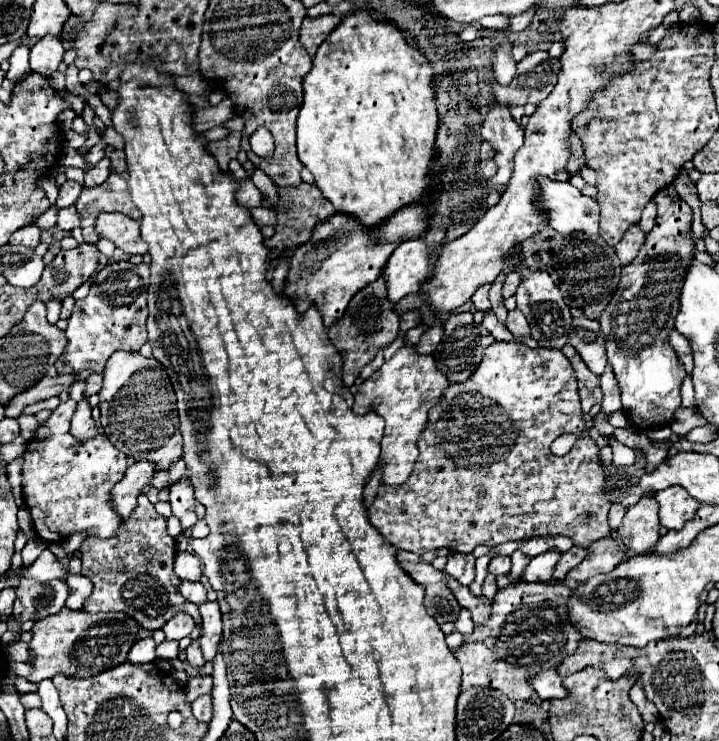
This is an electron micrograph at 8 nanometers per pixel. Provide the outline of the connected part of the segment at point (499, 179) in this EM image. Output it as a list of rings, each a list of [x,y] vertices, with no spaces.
[[[498,102],[490,104],[482,124],[482,138],[494,146],[494,160],[498,164],[498,172],[488,180],[488,188],[506,186],[514,170],[514,154],[524,144],[524,130],[514,122],[508,106],[500,106]]]

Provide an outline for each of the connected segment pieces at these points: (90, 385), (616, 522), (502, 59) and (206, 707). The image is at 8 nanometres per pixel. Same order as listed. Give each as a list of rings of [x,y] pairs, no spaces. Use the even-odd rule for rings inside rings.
[[[92,374],[86,378],[86,390],[84,390],[84,396],[92,396],[92,394],[98,394],[102,388],[102,374]]]
[[[612,504],[612,506],[610,506],[610,514],[608,514],[608,524],[610,524],[610,528],[612,528],[612,530],[616,530],[616,528],[620,526],[620,522],[622,522],[624,514],[626,514],[626,510],[624,510],[622,506],[616,506],[616,504]]]
[[[504,40],[500,46],[494,48],[494,74],[498,84],[508,86],[516,72],[516,60],[512,58],[512,44]]]
[[[204,694],[204,696],[196,698],[196,700],[192,702],[192,710],[194,710],[196,720],[200,720],[200,722],[210,722],[210,720],[212,720],[212,696],[210,696],[210,694]]]

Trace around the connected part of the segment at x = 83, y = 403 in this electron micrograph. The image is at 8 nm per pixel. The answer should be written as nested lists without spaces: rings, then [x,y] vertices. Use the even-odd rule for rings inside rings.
[[[86,398],[80,400],[78,406],[76,406],[76,412],[74,412],[74,416],[72,416],[72,428],[70,428],[70,434],[72,434],[74,438],[88,440],[88,438],[94,438],[94,436],[98,434],[96,424],[94,424],[94,420],[90,418],[90,412],[92,412],[92,408],[90,408],[88,400],[86,400]]]

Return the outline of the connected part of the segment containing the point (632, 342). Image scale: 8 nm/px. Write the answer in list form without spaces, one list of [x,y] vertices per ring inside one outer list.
[[[666,190],[656,194],[654,202],[658,206],[656,224],[638,256],[622,268],[620,286],[624,286],[624,290],[620,288],[614,294],[598,320],[606,336],[608,362],[622,390],[622,408],[630,424],[638,430],[658,424],[664,414],[674,414],[680,406],[680,384],[686,376],[676,352],[662,338],[668,338],[674,328],[680,286],[694,258],[694,240],[690,232],[692,208],[682,198],[672,198]]]

